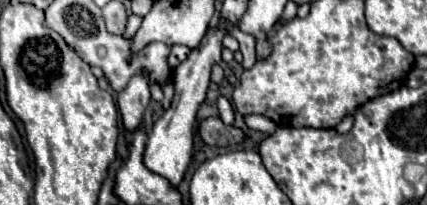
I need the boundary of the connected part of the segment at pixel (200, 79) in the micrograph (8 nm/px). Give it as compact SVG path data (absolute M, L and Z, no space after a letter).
M215 28L209 30L203 38L203 42L199 44L199 50L191 50L189 58L185 62L181 62L175 72L173 72L173 82L175 82L175 96L171 100L169 110L155 122L147 144L145 144L145 154L143 154L143 162L145 166L167 178L173 186L177 186L185 172L187 166L191 162L191 154L193 154L193 122L195 122L195 114L199 110L199 106L205 100L205 92L209 88L209 74L211 74L211 66L217 64L221 60L221 38L223 38L223 30Z

